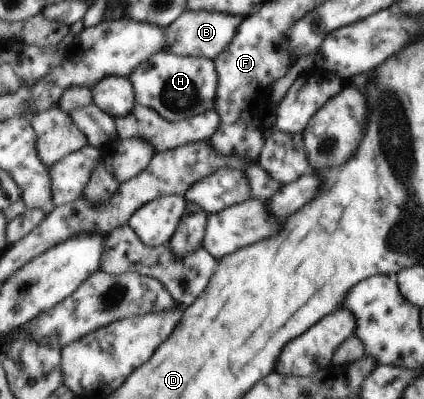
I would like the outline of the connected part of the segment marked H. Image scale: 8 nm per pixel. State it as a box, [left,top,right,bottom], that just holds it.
[127,52,217,121]

